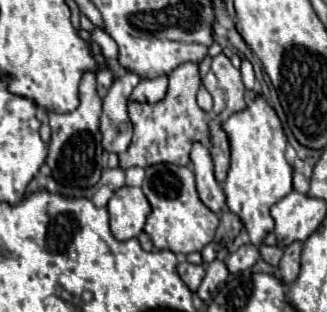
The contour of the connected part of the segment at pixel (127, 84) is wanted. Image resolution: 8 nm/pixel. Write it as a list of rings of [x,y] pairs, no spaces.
[[[128,72],[116,78],[102,106],[102,146],[106,152],[124,152],[132,138],[132,122],[128,118],[128,96],[132,88],[140,82],[140,76]]]

